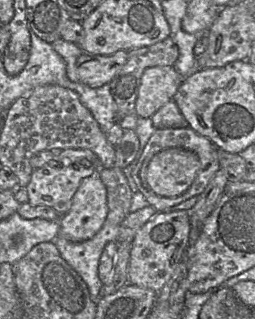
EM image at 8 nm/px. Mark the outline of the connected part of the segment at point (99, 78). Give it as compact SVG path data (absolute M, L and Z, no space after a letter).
M62 38L51 43L51 46L64 59L67 77L92 88L109 84L128 59L128 51L94 55Z

